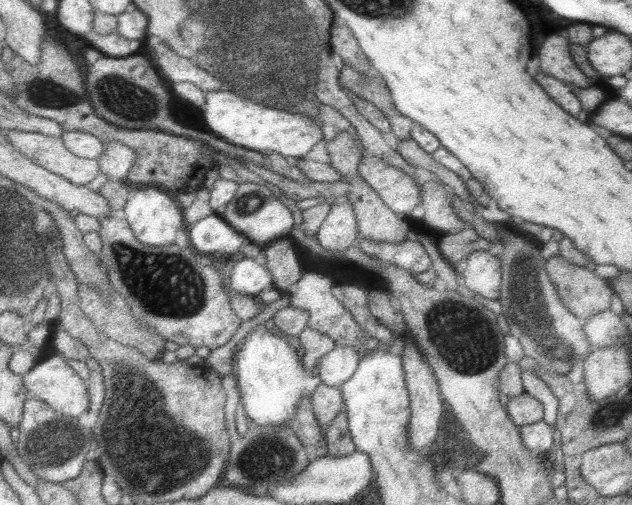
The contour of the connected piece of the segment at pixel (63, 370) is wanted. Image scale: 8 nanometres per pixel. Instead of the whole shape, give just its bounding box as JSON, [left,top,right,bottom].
[21,355,89,421]

